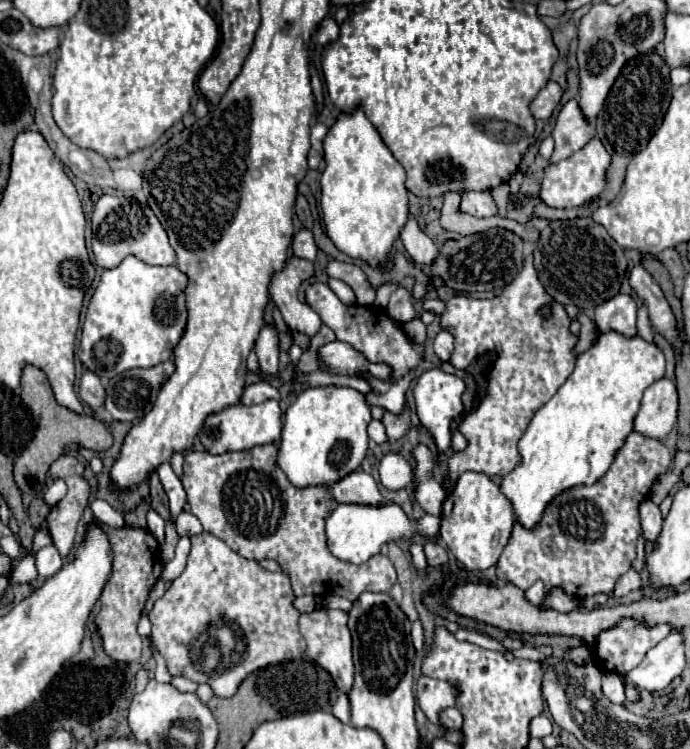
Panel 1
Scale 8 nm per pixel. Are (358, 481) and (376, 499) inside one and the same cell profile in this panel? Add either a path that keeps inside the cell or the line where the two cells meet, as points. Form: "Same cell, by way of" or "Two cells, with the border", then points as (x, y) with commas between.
Same cell, by way of (363, 490)

